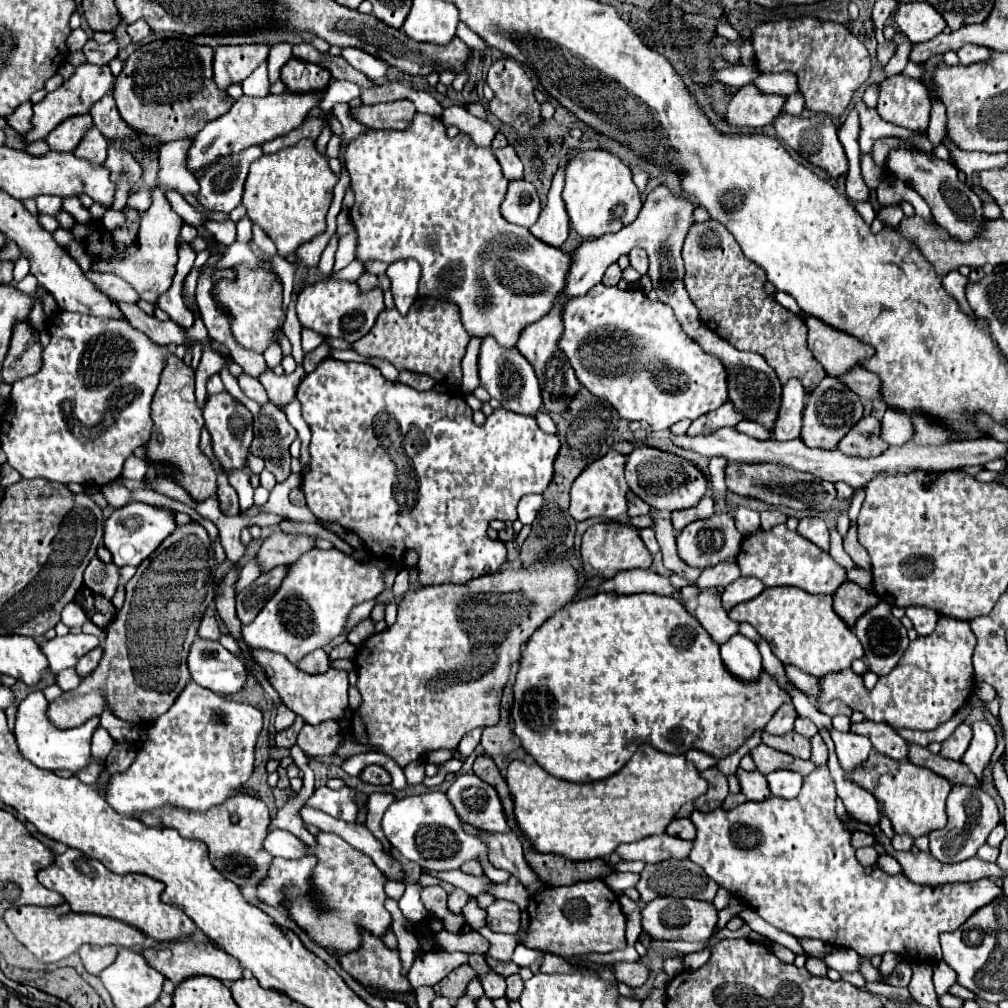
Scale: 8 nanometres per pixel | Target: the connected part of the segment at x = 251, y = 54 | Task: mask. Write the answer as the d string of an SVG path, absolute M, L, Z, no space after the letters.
M241 44L241 46L217 46L213 58L213 80L219 90L227 90L231 84L241 84L255 66L269 54L267 44Z

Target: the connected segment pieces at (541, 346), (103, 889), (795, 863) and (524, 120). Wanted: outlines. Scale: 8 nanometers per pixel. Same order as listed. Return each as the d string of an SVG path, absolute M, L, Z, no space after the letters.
M555 306L545 318L527 326L527 330L523 330L523 334L517 342L517 350L529 360L529 364L535 368L535 374L539 378L541 392L543 392L543 408L553 414L565 414L569 410L569 400L573 400L581 388L579 380L575 378L575 372L571 370L571 364L567 362L565 354L557 348L555 340L563 334L561 330L563 330L561 306Z
M67 848L63 854L53 856L53 862L37 872L37 880L45 888L59 892L73 912L89 912L117 918L121 922L139 928L157 942L177 940L183 934L191 936L195 930L195 924L191 922L191 918L187 918L181 906L161 902L159 896L165 890L163 882L145 874L125 874L125 876L113 874L99 860L87 858L77 848Z
M817 766L805 778L799 796L793 800L771 796L763 802L743 802L733 810L717 808L707 814L695 810L691 820L697 828L697 836L689 860L701 866L709 878L727 888L735 898L749 902L747 906L757 910L765 922L797 938L819 938L829 946L853 948L867 958L895 952L905 962L939 962L939 934L957 930L971 912L995 900L1001 894L999 884L991 878L979 878L973 882L919 886L905 874L891 876L883 870L865 874L855 858L851 832L835 814L835 798L835 782L831 780L827 766Z
M511 58L495 60L491 64L491 68L489 68L487 84L495 92L495 98L489 102L489 110L501 122L507 122L509 126L513 126L521 134L529 134L529 130L541 122L541 118L539 118L539 102L533 96L533 84L531 84L529 76L525 74L525 70L521 68L521 64L517 64Z

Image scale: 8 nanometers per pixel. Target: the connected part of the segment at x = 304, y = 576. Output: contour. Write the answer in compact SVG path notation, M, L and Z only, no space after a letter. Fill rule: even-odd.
M337 548L331 550L309 550L307 554L303 554L299 558L297 564L291 564L287 578L283 580L283 586L277 590L277 594L267 602L267 606L263 606L263 610L259 612L259 616L241 628L241 634L245 638L245 642L251 648L257 650L269 650L269 652L279 652L283 654L289 662L297 664L305 654L323 648L325 644L329 644L335 636L339 636L343 632L345 626L345 618L349 614L349 610L365 600L373 600L377 594L383 592L383 580L381 580L381 572L387 566L383 562L369 566L369 564L357 564L351 558L347 558L343 552L339 552Z

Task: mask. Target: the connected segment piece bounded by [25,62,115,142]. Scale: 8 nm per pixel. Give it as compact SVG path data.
M91 62L77 66L73 76L69 80L65 80L61 88L57 88L55 92L49 92L39 104L33 106L33 112L35 112L33 114L33 130L31 130L31 136L25 136L27 142L43 140L59 122L63 122L69 116L87 114L95 102L99 102L103 96L113 92L113 86L115 86L115 76L113 76L111 68L103 68L103 66L97 66Z

